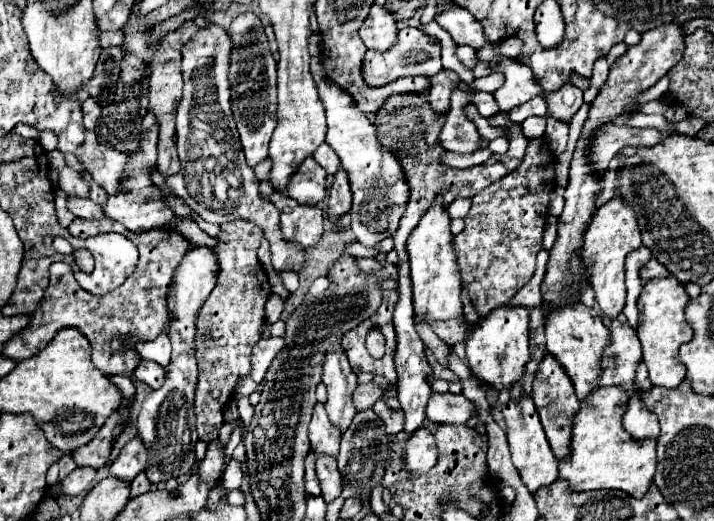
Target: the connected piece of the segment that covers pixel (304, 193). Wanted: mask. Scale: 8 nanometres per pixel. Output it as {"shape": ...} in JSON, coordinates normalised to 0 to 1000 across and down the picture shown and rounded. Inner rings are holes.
{"shape":[[[431,301],[420,324],[406,340],[401,370],[423,393],[445,393],[454,386],[459,359],[457,359],[457,328]]]}

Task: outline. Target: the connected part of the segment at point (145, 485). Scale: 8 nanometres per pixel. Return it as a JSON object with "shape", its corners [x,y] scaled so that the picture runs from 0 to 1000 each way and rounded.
{"shape":[[[199,904],[199,908],[193,908],[193,912],[188,916],[188,923],[185,923],[185,946],[182,946],[182,954],[193,954],[193,950],[199,950],[199,946],[204,946],[204,942],[210,942],[210,923],[207,923],[204,908]]]}

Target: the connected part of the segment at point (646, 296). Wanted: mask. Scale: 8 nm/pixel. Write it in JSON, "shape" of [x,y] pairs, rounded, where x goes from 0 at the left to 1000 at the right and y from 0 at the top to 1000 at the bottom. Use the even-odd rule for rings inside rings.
{"shape":[[[944,532],[908,539],[894,570],[894,597],[896,597],[894,651],[902,670],[902,701],[908,704],[913,739],[947,747],[961,724],[958,697],[947,685],[947,678],[955,658],[969,655],[969,628],[961,620],[961,608],[958,608],[958,593],[964,578],[966,570],[958,547]]]}

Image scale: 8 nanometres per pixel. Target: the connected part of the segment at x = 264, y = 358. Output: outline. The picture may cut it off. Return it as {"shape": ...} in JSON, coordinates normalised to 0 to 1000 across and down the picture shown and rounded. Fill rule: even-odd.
{"shape":[[[367,647],[356,670],[353,670],[353,708],[350,708],[350,724],[364,735],[381,697],[381,689],[387,685],[387,678],[398,666],[398,651],[395,647]]]}

